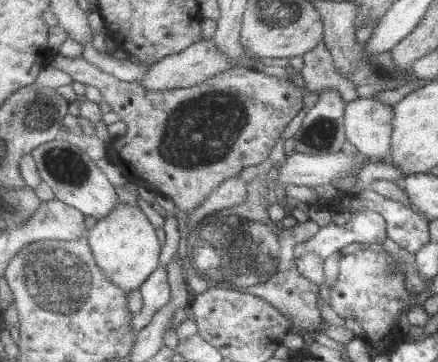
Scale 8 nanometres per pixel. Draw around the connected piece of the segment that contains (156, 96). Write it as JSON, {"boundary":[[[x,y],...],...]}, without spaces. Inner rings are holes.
{"boundary":[[[58,53],[50,65],[70,73],[75,81],[93,85],[102,91],[104,101],[128,125],[124,136],[115,137],[110,142],[108,158],[138,184],[169,196],[181,213],[189,217],[204,206],[205,201],[224,180],[239,174],[244,167],[268,161],[270,149],[304,107],[303,89],[290,79],[267,75],[240,65],[232,66],[206,83],[171,90],[151,90],[141,81],[122,81],[94,65],[84,55],[68,57]]]}

